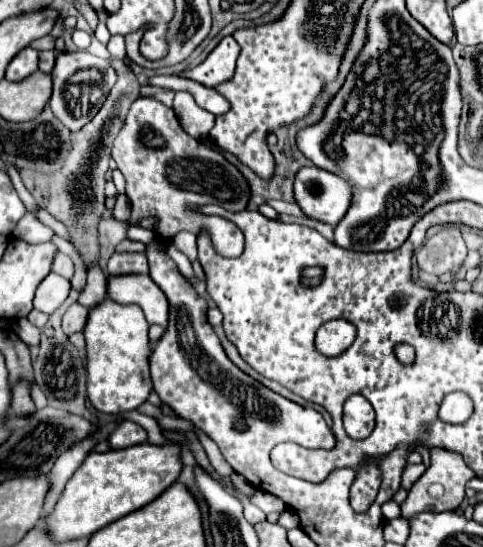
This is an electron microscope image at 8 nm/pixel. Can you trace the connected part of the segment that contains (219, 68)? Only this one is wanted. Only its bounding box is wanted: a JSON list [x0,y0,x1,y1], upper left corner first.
[177,36,239,88]

